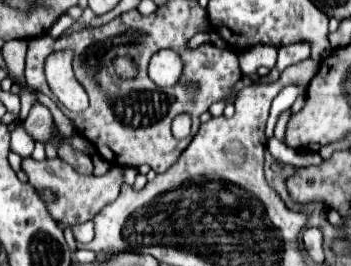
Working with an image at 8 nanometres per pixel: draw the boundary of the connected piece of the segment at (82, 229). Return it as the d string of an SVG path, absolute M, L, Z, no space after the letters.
M93 221L85 223L85 225L77 225L73 227L73 235L77 239L79 245L87 245L93 237L95 237L95 231L93 231Z

